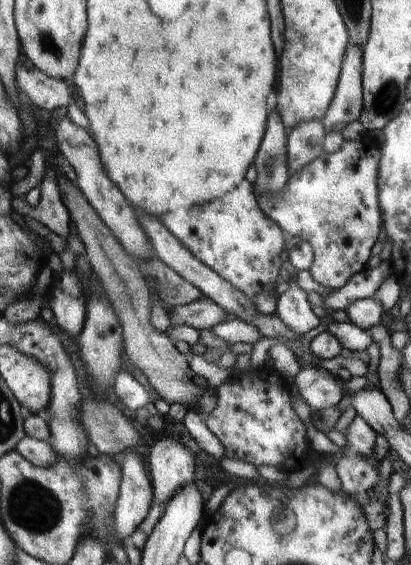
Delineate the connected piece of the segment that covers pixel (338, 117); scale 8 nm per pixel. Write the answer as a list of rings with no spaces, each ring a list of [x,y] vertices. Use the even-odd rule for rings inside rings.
[[[352,43],[348,46],[334,101],[331,102],[326,117],[321,119],[325,131],[330,132],[338,125],[348,125],[358,120],[362,113],[362,54],[363,47],[360,45]]]

